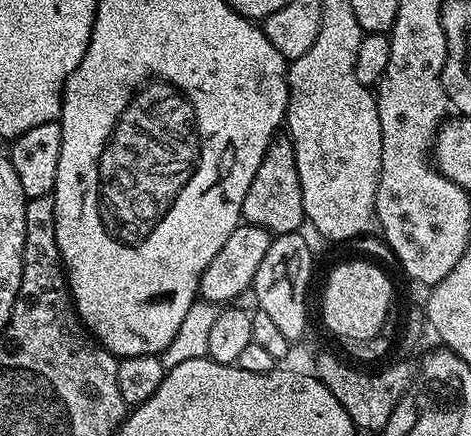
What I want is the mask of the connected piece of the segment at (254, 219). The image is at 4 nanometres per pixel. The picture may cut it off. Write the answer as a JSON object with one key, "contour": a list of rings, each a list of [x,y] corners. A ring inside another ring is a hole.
{"contour":[[[276,136],[269,144],[265,160],[261,160],[261,168],[257,168],[257,176],[253,176],[249,192],[245,192],[242,221],[248,226],[265,228],[272,236],[294,234],[300,229],[299,225],[304,225],[301,184],[297,176],[297,156],[293,156],[290,138]]]}

